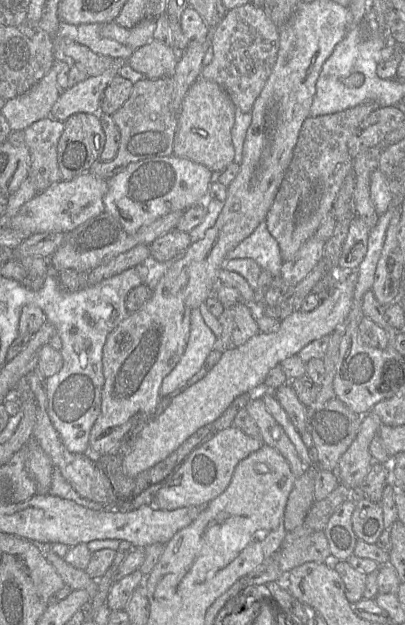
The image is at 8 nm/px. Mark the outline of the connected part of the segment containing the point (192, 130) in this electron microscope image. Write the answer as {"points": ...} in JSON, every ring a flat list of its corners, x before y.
{"points":[[199,77,191,84,182,102,173,155,201,164,212,172,222,172,234,162,231,135,234,122,235,105,228,93,217,83]]}

